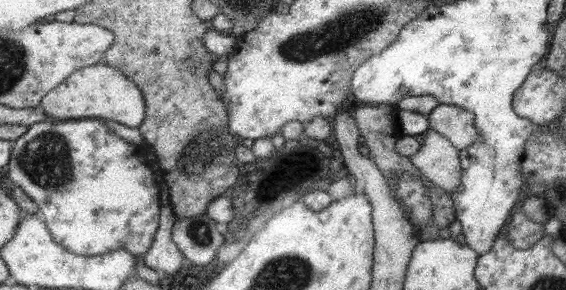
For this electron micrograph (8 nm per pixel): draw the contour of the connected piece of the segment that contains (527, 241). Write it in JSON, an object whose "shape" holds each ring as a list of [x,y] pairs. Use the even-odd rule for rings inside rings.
{"shape":[[[514,212],[503,233],[509,243],[517,249],[529,249],[544,236],[544,224],[529,220],[522,212]]]}

